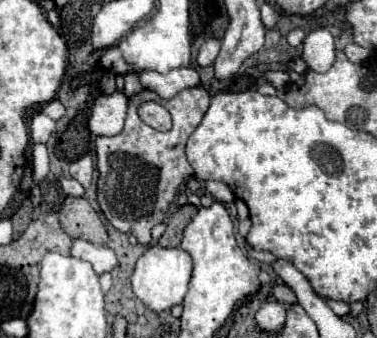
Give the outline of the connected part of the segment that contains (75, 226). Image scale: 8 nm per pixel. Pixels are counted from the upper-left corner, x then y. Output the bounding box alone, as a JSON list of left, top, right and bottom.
[59,197,107,245]

